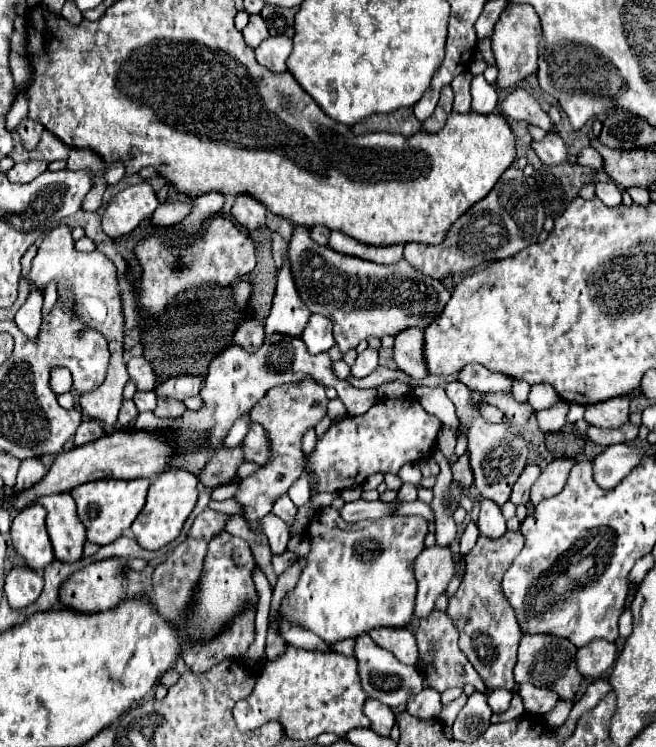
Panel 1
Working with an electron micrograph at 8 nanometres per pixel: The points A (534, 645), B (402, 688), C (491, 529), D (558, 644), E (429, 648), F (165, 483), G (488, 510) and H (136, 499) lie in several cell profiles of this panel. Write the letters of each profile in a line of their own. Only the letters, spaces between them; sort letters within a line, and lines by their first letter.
A D
B
C G
E
F
H

